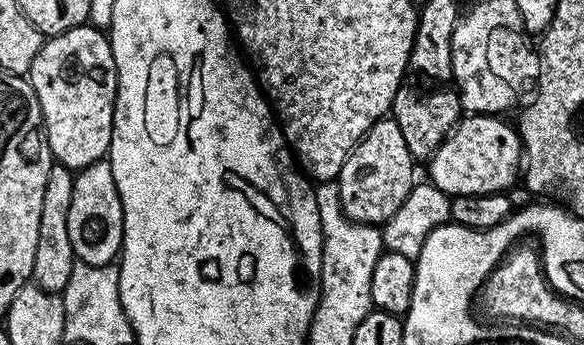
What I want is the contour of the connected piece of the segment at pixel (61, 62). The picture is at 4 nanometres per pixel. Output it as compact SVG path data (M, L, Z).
M88 23L58 33L55 37L47 37L39 49L37 59L33 59L29 80L41 107L43 132L47 134L52 158L72 171L89 167L94 161L104 160L111 148L115 96L119 90L117 67L108 34Z

